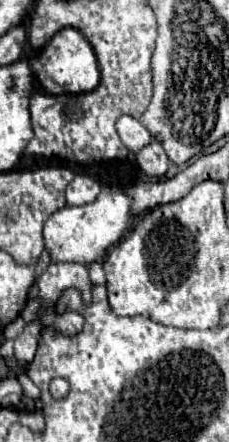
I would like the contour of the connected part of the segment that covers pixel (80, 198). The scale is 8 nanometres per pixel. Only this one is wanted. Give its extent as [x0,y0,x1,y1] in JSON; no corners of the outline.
[66,175,100,205]

